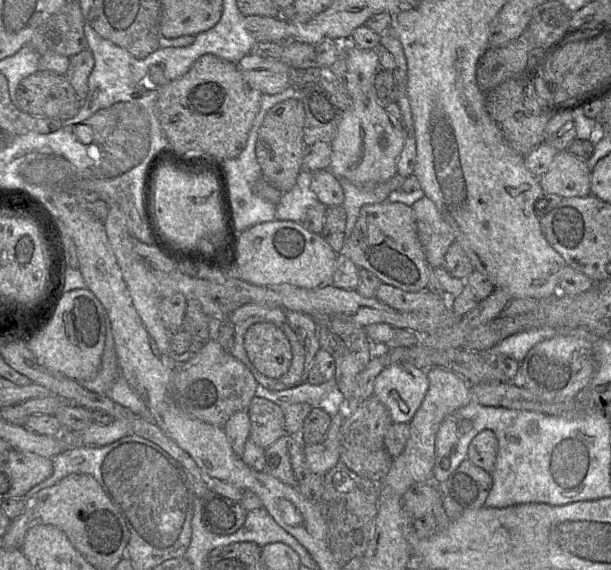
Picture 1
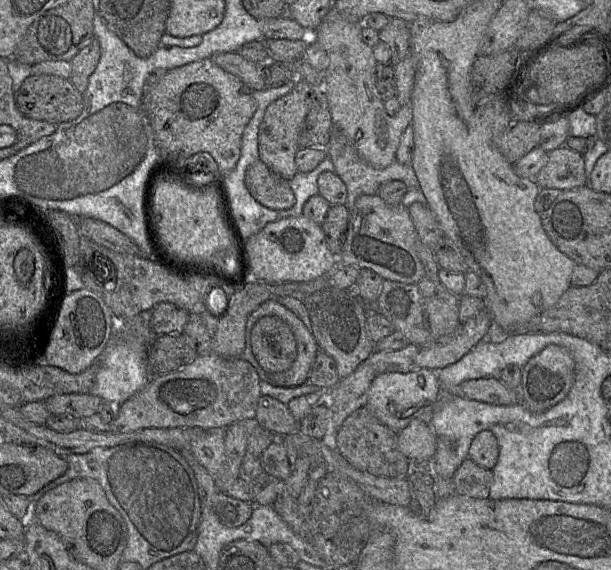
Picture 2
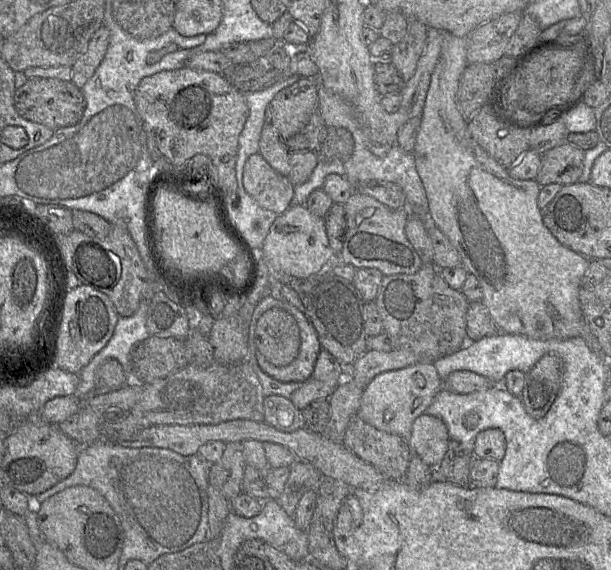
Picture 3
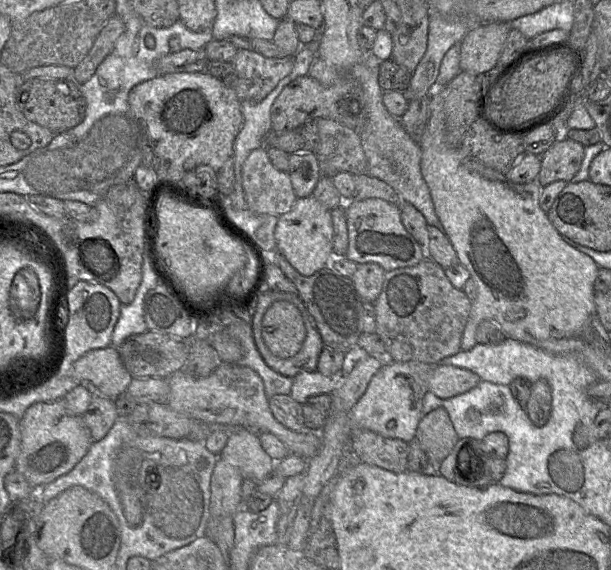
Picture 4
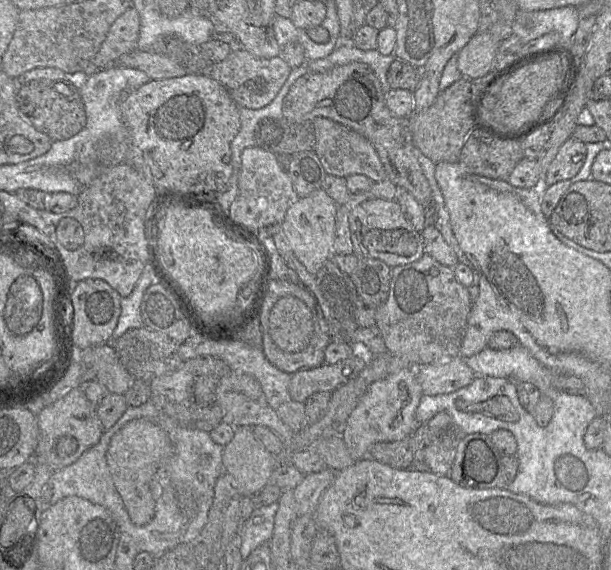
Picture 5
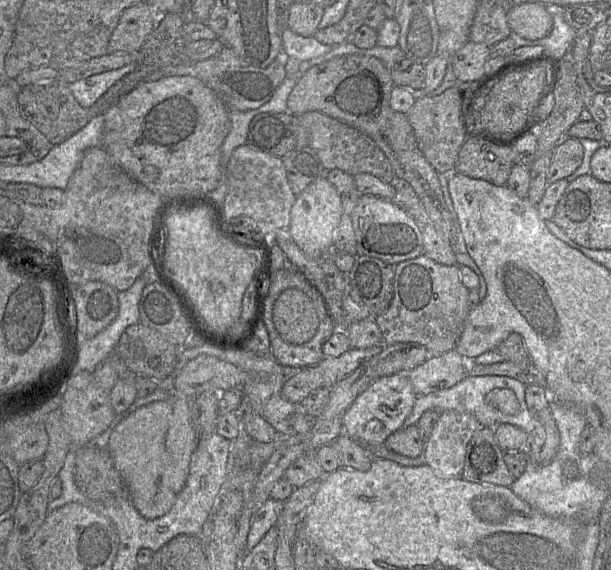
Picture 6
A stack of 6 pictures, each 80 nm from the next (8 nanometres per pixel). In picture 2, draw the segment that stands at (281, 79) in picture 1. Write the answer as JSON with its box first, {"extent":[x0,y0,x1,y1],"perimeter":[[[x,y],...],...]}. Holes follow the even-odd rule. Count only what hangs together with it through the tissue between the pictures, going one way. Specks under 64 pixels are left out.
{"extent":[210,52,266,90],"perimeter":[[[238,52],[218,53],[210,58],[223,70],[241,80],[251,90],[266,89],[265,64],[246,60]]]}

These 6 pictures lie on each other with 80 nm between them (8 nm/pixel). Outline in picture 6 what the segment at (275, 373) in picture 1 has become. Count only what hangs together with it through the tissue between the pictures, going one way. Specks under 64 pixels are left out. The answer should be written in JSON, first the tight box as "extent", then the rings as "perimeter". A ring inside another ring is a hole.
{"extent":[272,288,319,345],"perimeter":[[[288,288],[279,295],[273,305],[272,319],[281,338],[292,345],[310,341],[319,323],[312,299],[297,288]]]}

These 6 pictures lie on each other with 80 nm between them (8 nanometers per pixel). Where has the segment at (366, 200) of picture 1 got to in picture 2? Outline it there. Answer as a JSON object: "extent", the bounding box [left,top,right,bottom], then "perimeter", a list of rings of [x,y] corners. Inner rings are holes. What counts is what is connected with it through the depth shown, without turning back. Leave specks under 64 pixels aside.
{"extent":[326,123,419,218],"perimeter":[[[332,123],[332,132],[330,135],[330,140],[328,145],[326,146],[326,153],[327,156],[331,159],[333,162],[333,165],[335,167],[335,174],[338,175],[341,180],[344,182],[347,188],[347,200],[345,203],[346,208],[349,211],[349,218],[350,213],[353,210],[353,206],[355,205],[356,199],[362,195],[377,195],[379,187],[387,182],[390,181],[402,181],[404,184],[408,187],[408,189],[419,189],[419,182],[417,179],[417,176],[411,166],[411,164],[405,165],[400,164],[397,161],[392,162],[388,167],[384,169],[376,169],[364,160],[362,160],[357,151],[355,150],[354,146],[350,143],[350,141],[343,135],[343,133],[336,129]]]}

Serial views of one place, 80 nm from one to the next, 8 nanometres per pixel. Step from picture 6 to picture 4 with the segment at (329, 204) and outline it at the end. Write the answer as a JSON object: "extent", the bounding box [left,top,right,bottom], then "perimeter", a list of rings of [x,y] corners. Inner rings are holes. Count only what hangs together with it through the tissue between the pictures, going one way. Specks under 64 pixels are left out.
{"extent":[274,195,333,276],"perimeter":[[[312,195],[297,198],[291,209],[278,218],[274,236],[276,249],[301,275],[310,276],[333,258],[333,223],[331,211]]]}

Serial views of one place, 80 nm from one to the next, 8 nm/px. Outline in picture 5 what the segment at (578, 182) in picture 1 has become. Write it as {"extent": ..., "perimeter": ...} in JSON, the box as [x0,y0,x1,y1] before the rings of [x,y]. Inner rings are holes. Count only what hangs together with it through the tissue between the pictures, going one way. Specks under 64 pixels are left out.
{"extent":[542,137,586,187],"perimeter":[[[570,137],[559,148],[543,178],[542,187],[573,178],[581,169],[586,158],[586,146]]]}

